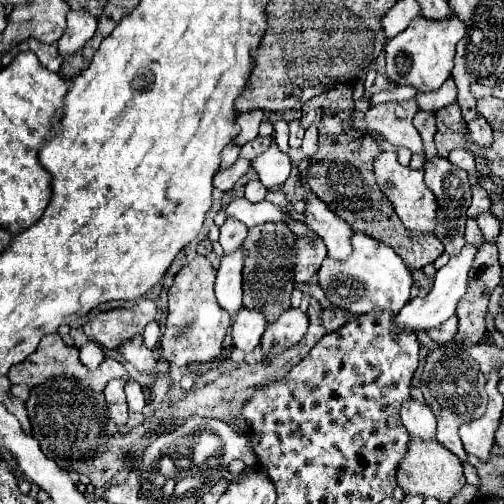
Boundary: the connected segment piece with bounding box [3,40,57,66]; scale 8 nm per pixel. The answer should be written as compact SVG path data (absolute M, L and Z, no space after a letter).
M25 40L23 44L15 46L11 52L7 52L7 54L3 56L3 66L9 66L11 60L13 60L19 52L23 52L23 50L33 50L43 66L47 66L49 60L53 60L53 58L57 56L57 44L43 44L43 42L37 42L37 40L29 40L29 42Z

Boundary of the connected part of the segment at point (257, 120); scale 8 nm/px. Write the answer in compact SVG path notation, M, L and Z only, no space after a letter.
M249 110L249 112L237 116L237 124L241 126L239 136L235 138L235 144L237 144L237 146L243 146L245 142L257 138L257 134L259 134L259 124L261 124L263 116L265 116L263 110Z

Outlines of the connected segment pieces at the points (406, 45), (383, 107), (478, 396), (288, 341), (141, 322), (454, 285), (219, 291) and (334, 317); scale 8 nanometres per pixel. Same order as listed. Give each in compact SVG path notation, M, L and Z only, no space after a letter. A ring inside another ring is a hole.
M419 16L409 28L387 42L387 78L395 86L413 86L419 92L433 92L451 76L455 46L465 34L465 24L451 16L449 20L427 20Z
M415 100L409 102L383 102L371 106L365 118L367 130L377 132L395 146L405 146L413 154L425 154L423 140L413 126L413 116L417 114Z
M441 346L435 352L431 352L425 360L425 368L421 374L421 392L425 396L427 406L433 410L433 414L437 418L437 442L443 444L447 450L451 450L455 456L459 456L459 460L463 460L467 484L479 486L479 476L465 462L467 452L463 450L461 438L457 434L461 424L481 418L487 408L485 374L479 370L479 364L465 350L461 350L461 356L459 356L459 350L455 350L451 346ZM459 358L461 358L461 362L459 362Z
M299 308L285 310L277 318L277 322L269 324L267 330L263 332L261 348L265 358L277 356L277 352L283 352L285 348L291 348L293 344L297 344L305 336L307 326L309 326L309 318Z
M141 300L133 308L115 308L99 312L83 326L87 338L99 342L107 350L115 350L121 340L131 338L155 318L157 306L153 300Z
M465 246L459 256L451 258L447 266L443 266L441 270L437 270L437 274L435 274L435 286L429 290L429 294L425 298L413 298L413 300L409 300L409 304L405 304L405 308L401 308L401 312L395 316L395 332L429 330L429 328L435 328L435 326L443 324L445 320L449 320L455 314L457 302L461 300L461 296L467 290L467 272L471 268L475 252L477 252L475 246Z
M237 250L229 256L221 258L221 266L217 270L215 280L215 296L223 310L231 316L241 310L241 270L243 270L243 250Z
M333 306L331 312L323 312L323 314L321 314L321 322L323 322L323 328L325 328L327 332L333 332L333 330L341 328L341 326L349 320L349 316L351 316L351 312Z

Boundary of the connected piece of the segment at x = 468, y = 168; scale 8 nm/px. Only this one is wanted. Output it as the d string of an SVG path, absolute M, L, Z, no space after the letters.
M465 148L451 150L451 152L449 152L449 160L451 160L453 164L457 164L459 168L463 168L467 174L475 174L475 176L479 176L479 174L477 174L477 170L475 170L473 154L471 154L469 150L465 150Z

